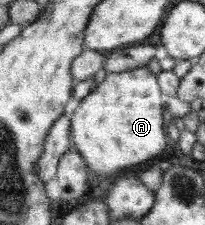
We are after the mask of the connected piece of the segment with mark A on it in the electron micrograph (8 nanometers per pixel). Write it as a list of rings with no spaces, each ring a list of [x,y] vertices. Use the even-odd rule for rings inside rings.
[[[146,65],[122,72],[108,72],[104,79],[70,108],[70,144],[100,178],[142,164],[166,148],[164,96]]]

